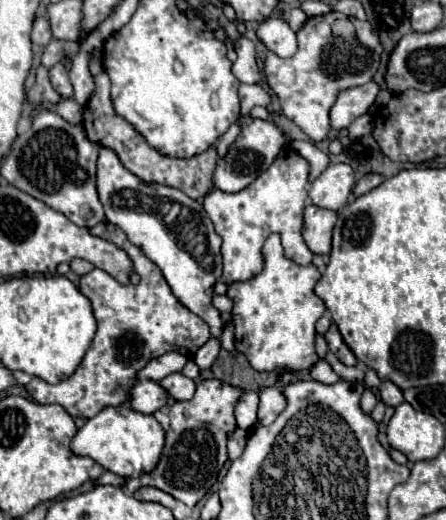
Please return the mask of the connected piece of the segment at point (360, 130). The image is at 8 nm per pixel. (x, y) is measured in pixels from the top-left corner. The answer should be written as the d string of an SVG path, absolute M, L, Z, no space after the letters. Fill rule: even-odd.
M361 115L353 125L349 125L349 137L361 137L371 133L371 115Z

